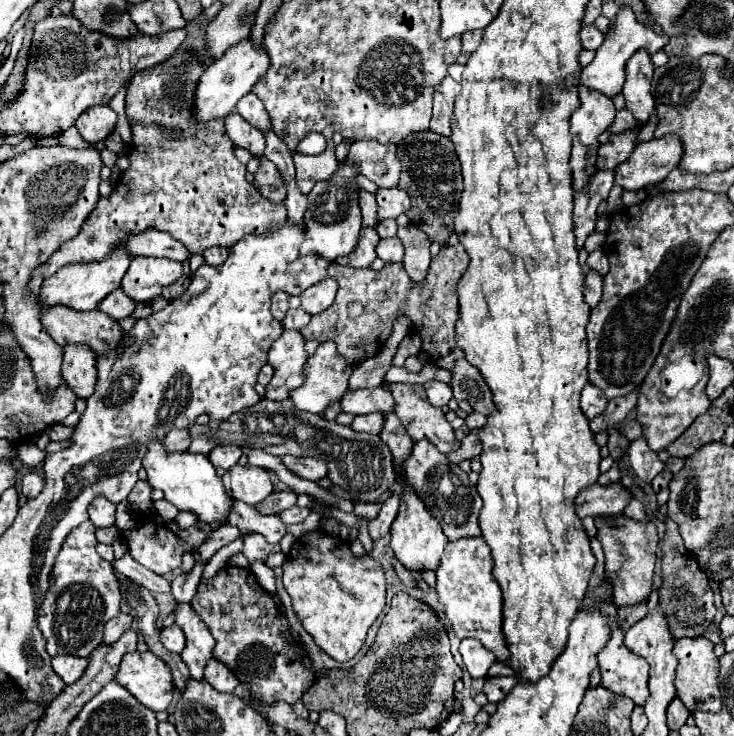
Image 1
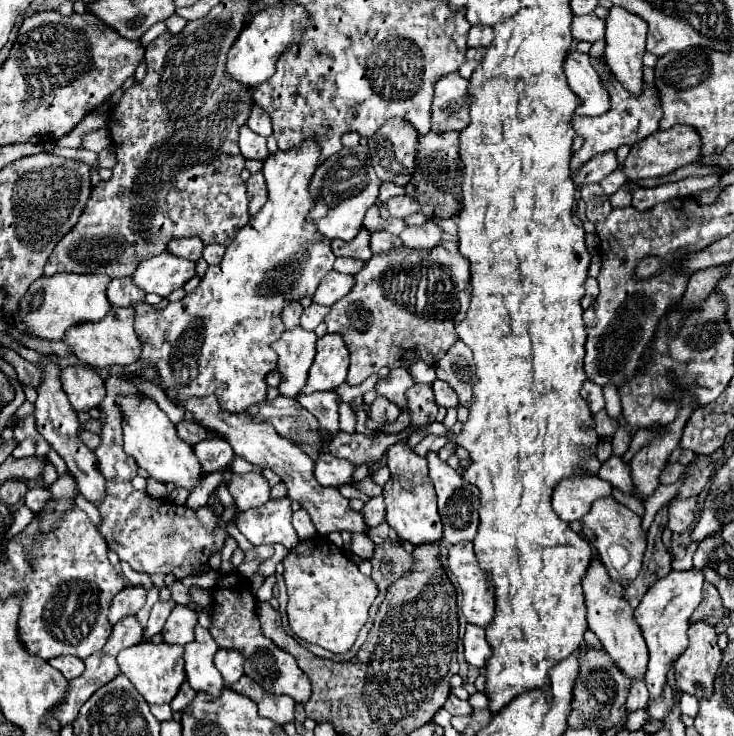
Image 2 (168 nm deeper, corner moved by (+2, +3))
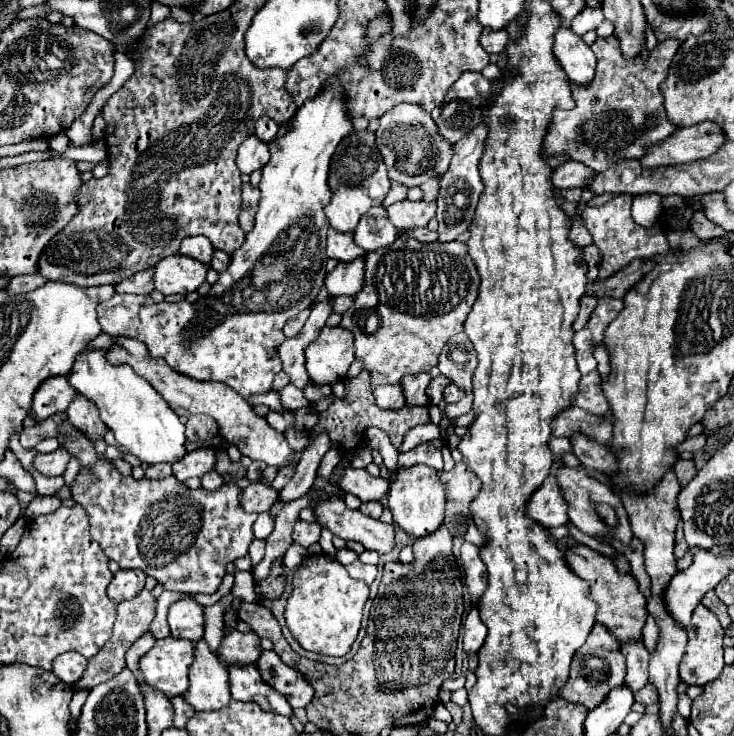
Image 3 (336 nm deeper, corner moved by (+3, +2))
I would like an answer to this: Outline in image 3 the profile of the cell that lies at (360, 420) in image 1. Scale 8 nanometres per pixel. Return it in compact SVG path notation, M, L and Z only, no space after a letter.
M390 384L390 386L378 386L374 390L376 396L376 404L380 408L390 408L390 410L398 410L406 404L406 400L402 398L402 384Z

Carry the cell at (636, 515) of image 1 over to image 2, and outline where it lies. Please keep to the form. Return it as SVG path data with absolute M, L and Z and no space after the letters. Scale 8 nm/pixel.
M611 455L605 465L601 465L597 477L609 481L615 489L619 489L621 493L625 495L635 495L633 493L633 481L631 481L631 475L629 475L629 465L625 465L619 457Z

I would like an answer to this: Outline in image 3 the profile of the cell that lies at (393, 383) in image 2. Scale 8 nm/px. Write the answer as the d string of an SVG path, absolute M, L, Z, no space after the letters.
M428 372L416 374L416 376L404 376L402 386L404 386L404 396L408 406L422 406L428 404L430 398L426 398L426 386L430 384L432 376Z

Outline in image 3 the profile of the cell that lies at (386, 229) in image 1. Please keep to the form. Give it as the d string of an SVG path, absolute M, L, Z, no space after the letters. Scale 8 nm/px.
M392 180L390 191L384 199L382 206L384 206L384 208L388 208L388 206L392 205L393 203L406 199L407 191L408 188L406 186Z

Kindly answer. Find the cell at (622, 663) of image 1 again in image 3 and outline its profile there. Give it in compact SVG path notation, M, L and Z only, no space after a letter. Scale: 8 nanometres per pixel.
M578 544L574 548L568 548L564 552L564 558L566 558L570 570L576 572L576 576L580 576L582 580L590 580L592 598L600 606L596 620L602 622L608 628L608 632L612 632L620 642L640 640L642 628L646 622L646 598L640 594L636 578L632 574L618 572L618 568L614 566L614 562L610 558L606 558L604 554L588 548L588 546Z

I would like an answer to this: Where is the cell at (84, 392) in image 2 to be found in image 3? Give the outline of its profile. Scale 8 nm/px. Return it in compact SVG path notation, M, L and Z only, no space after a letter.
M84 396L74 398L74 402L66 410L66 414L68 414L68 420L72 422L72 426L78 428L82 434L86 434L86 438L90 442L96 442L98 438L104 438L108 428L100 420L98 408L88 398L84 398Z

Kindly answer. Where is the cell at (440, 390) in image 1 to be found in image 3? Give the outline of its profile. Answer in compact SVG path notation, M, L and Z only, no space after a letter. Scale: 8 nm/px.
M450 384L450 386L446 386L446 390L444 390L444 400L450 404L450 402L458 402L458 400L462 400L466 396L466 392L460 388L460 386L454 386L454 384Z

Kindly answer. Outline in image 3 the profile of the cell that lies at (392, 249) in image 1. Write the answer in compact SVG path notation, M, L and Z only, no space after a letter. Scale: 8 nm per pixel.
M384 206L370 208L358 222L354 230L354 242L366 252L390 246L398 236L398 230L388 220Z

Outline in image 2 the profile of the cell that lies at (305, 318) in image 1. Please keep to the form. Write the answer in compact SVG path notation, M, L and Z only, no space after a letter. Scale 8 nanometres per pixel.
M309 305L307 309L303 309L303 315L301 315L301 327L307 329L307 331L313 331L323 319L325 315L329 313L329 307L323 307L323 305Z

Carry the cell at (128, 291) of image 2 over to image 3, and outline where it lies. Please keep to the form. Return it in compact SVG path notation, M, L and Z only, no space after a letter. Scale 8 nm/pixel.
M154 268L142 270L126 280L122 280L116 286L116 292L128 292L128 294L150 294L154 290Z

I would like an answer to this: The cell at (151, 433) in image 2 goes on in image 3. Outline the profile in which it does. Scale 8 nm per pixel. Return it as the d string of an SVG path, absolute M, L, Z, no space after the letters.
M90 350L80 354L80 360L74 362L74 368L68 374L68 384L100 410L102 422L114 432L114 438L124 450L138 456L144 464L158 462L176 462L186 454L184 450L184 424L180 418L166 406L166 400L142 380L128 364L114 366L106 360L108 350Z

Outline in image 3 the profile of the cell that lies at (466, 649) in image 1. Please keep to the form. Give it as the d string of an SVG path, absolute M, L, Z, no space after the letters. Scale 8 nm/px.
M472 608L464 620L464 650L478 652L486 640L486 626L478 616L478 610Z

